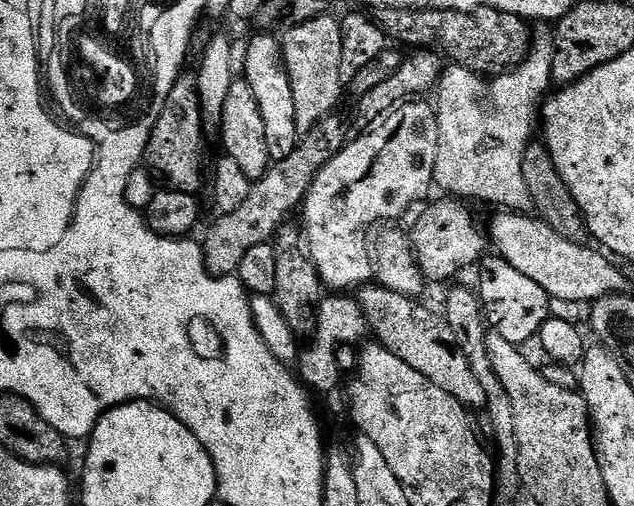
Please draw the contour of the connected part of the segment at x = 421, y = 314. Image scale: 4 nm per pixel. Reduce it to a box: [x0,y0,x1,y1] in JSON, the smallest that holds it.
[359,285,484,409]

